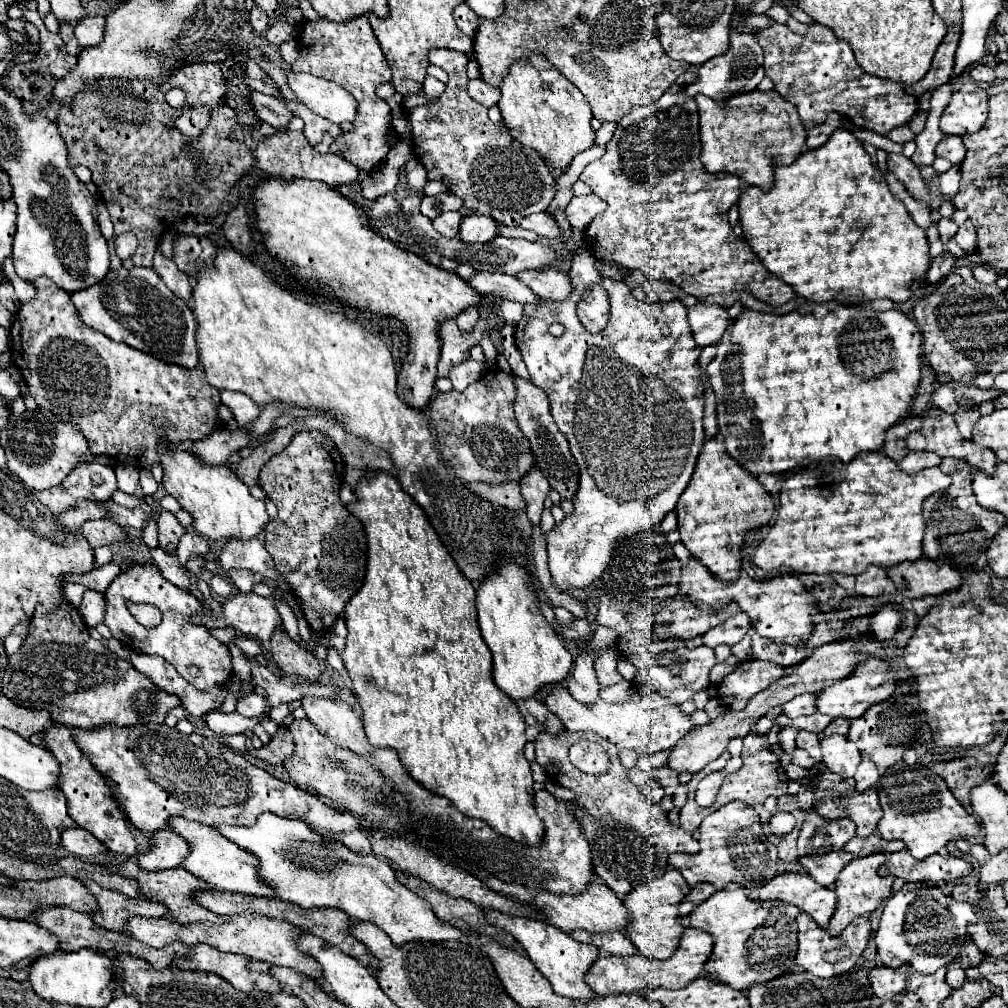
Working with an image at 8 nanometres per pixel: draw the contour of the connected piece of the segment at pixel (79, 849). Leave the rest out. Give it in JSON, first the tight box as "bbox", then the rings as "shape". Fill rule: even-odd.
{"bbox":[61,826,107,858],"shape":[[[79,826],[77,828],[65,828],[61,832],[61,846],[79,858],[89,858],[89,856],[101,854],[107,850],[99,840],[95,840],[87,830],[83,830]]]}

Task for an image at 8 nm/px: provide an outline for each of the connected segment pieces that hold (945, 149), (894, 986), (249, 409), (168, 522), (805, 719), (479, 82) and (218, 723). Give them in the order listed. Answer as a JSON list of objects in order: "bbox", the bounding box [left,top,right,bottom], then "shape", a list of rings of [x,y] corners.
[{"bbox":[935,136,965,164],"shape":[[[945,136],[939,144],[937,144],[937,150],[935,154],[939,158],[947,158],[951,164],[961,164],[963,158],[965,158],[965,146],[961,142],[961,138],[957,136]]]},{"bbox":[869,964,909,1000],"shape":[[[903,964],[899,968],[887,968],[887,966],[875,966],[869,970],[869,982],[873,988],[873,994],[881,1000],[893,998],[899,992],[905,990],[905,978],[907,978],[909,966]]]},{"bbox":[221,390,259,428],"shape":[[[223,390],[221,392],[221,402],[225,406],[229,406],[229,410],[233,412],[239,428],[243,428],[247,422],[255,420],[259,414],[259,406],[245,394],[241,392],[231,392],[231,390]]]},{"bbox":[157,512,187,552],"shape":[[[161,512],[161,516],[157,518],[157,528],[159,528],[159,544],[167,552],[175,552],[179,538],[187,532],[179,524],[179,520],[175,518],[173,512]]]},{"bbox":[775,712,833,732],"shape":[[[815,712],[815,714],[809,714],[809,716],[801,716],[801,718],[783,718],[783,720],[775,720],[781,728],[801,728],[801,730],[807,730],[807,732],[823,732],[827,728],[827,724],[831,722],[833,718],[831,716],[825,716],[821,712]]]},{"bbox":[467,78,499,108],"shape":[[[480,78],[469,80],[467,92],[471,98],[486,108],[497,104],[497,100],[499,100],[499,89],[487,84]]]},{"bbox":[207,710,261,734],"shape":[[[213,710],[207,714],[207,726],[217,734],[243,734],[245,730],[251,730],[261,716],[247,718],[238,712],[225,713],[221,710]]]}]

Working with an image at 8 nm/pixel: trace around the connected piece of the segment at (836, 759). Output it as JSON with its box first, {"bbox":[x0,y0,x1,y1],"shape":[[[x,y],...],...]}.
{"bbox":[819,734,861,778],"shape":[[[839,734],[825,736],[819,746],[823,754],[823,764],[829,772],[839,774],[841,778],[853,778],[857,764],[861,762],[861,754],[849,738]]]}

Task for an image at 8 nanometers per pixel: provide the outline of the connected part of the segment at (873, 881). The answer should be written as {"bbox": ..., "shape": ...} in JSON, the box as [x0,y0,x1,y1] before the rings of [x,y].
{"bbox":[827,852,893,936],"shape":[[[875,852],[869,856],[861,856],[861,858],[853,858],[839,874],[837,882],[835,882],[835,894],[837,894],[837,908],[833,918],[829,920],[827,932],[829,936],[837,936],[847,924],[851,924],[857,916],[869,914],[873,910],[877,910],[889,896],[891,896],[891,884],[893,878],[891,876],[879,876],[877,870],[881,864],[885,864],[885,852]]]}

